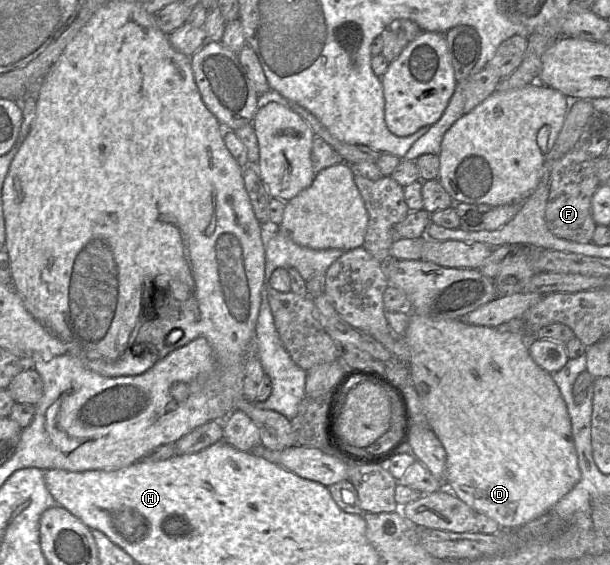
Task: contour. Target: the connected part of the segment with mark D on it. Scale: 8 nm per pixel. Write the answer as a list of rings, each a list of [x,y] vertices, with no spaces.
[[[413,312],[403,339],[410,349],[408,364],[412,385],[422,403],[429,427],[446,450],[445,486],[476,514],[483,514],[494,520],[502,530],[513,530],[531,522],[549,511],[561,498],[568,494],[581,480],[578,457],[574,445],[571,420],[566,403],[550,373],[535,363],[529,353],[527,342],[514,333],[502,328],[477,326],[462,319],[433,319]]]

